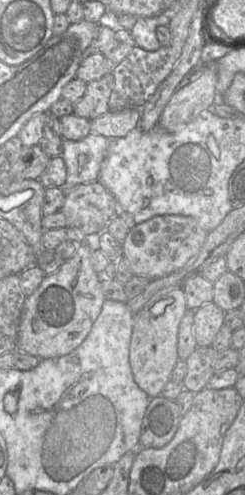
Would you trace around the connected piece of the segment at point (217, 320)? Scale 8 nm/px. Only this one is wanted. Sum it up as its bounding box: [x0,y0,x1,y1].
[193,301,225,347]

